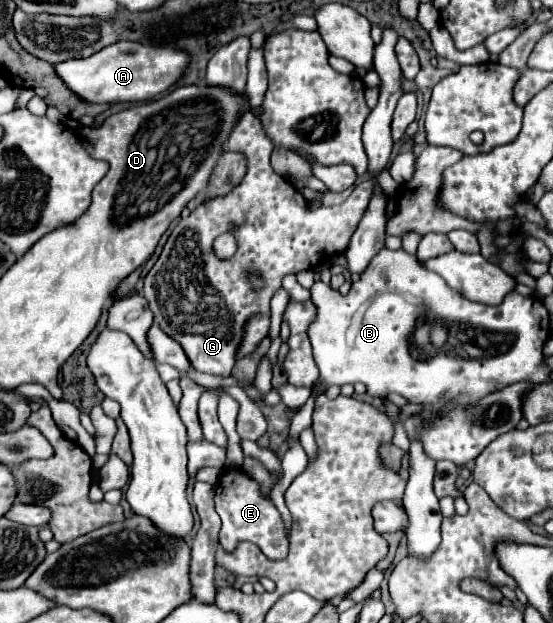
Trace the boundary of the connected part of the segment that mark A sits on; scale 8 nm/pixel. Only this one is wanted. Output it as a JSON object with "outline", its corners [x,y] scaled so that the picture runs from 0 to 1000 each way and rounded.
{"outline":[[[210,67],[166,87],[163,93],[130,93],[98,103],[98,109],[108,128],[116,128],[119,141],[145,154],[145,161],[163,167],[213,167],[282,157],[329,122],[336,103],[340,90],[329,80],[300,74],[260,74],[253,67]]]}

